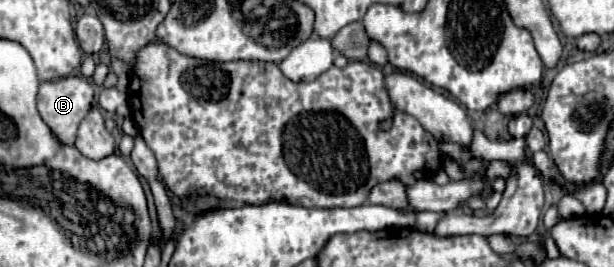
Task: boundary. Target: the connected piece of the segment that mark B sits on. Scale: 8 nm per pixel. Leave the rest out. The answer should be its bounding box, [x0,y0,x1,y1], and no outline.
[37,76,95,146]

